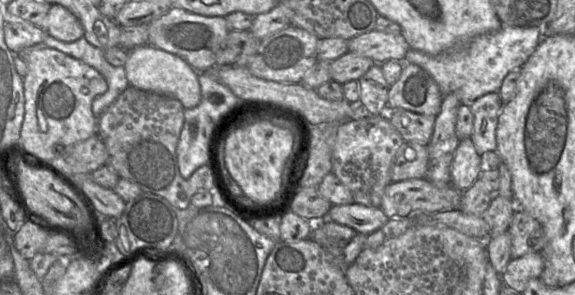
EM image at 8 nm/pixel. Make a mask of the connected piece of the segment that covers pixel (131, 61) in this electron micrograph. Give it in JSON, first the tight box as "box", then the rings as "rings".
{"box":[125,44,201,109],"rings":[[[150,44],[128,50],[125,71],[129,86],[178,99],[185,109],[196,107],[201,101],[199,72],[184,59]]]}

